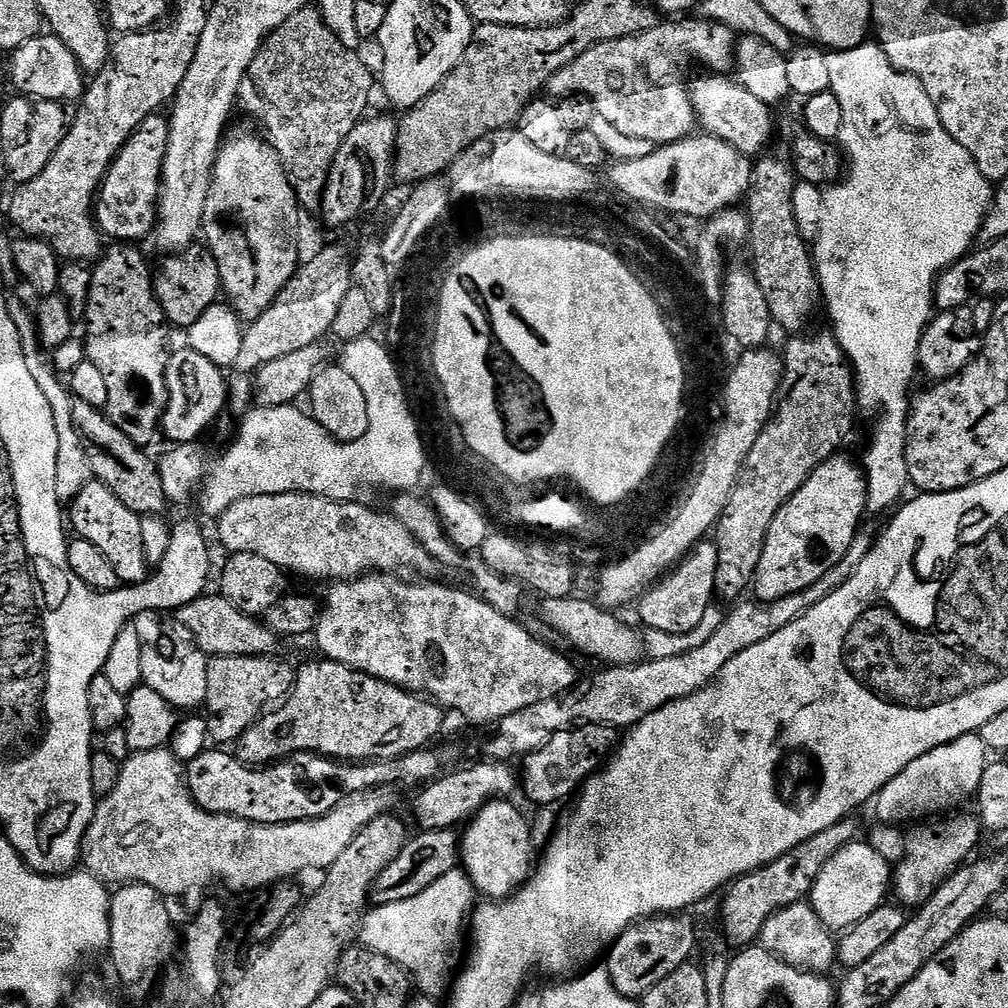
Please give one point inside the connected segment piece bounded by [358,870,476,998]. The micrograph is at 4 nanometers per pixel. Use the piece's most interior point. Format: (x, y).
(415, 934)

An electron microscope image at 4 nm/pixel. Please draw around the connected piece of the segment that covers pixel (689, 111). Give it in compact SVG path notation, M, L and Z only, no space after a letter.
M684 18L679 22L664 22L668 24L661 23L638 36L618 38L614 42L602 42L586 50L586 54L574 58L572 64L566 65L558 74L550 77L546 89L547 95L552 98L583 96L584 99L594 102L597 116L606 118L610 126L622 130L622 134L630 134L630 138L642 138L653 146L676 144L680 140L689 139L697 131L698 121L696 111L692 109L686 80L684 84L683 78L679 76L680 68L701 64L704 67L701 69L709 73L727 73L734 64L738 36L728 24L717 24L707 19L706 21L688 19L692 18Z

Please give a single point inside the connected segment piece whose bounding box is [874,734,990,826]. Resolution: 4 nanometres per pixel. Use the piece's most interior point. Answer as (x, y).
(944, 777)

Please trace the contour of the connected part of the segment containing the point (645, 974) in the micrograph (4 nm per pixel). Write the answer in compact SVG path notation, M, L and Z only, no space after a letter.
M673 914L670 916L653 916L650 920L639 920L637 924L626 929L616 939L615 944L607 949L606 967L618 994L643 998L650 989L658 986L658 982L662 982L662 978L670 978L670 974L674 974L674 970L678 970L693 959L692 951L696 948L696 928L690 921L684 919L688 918L680 914Z

